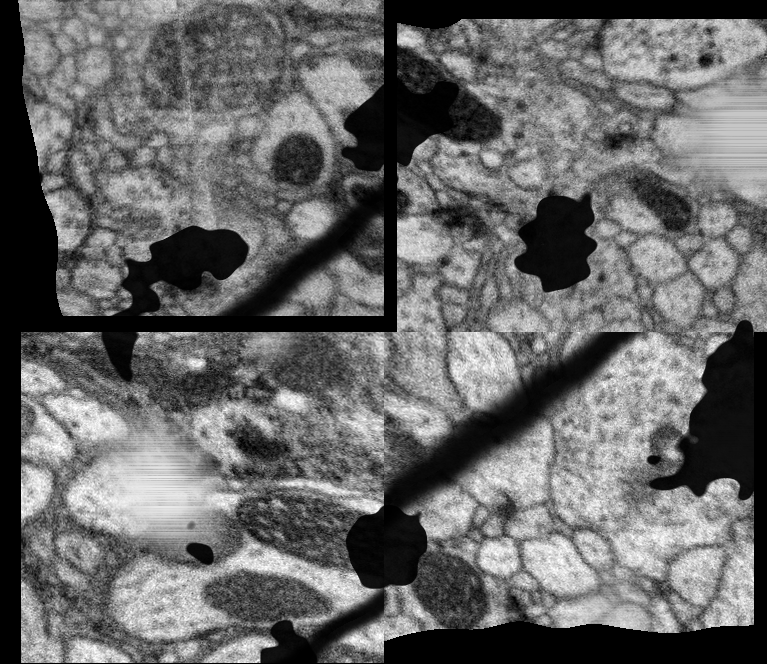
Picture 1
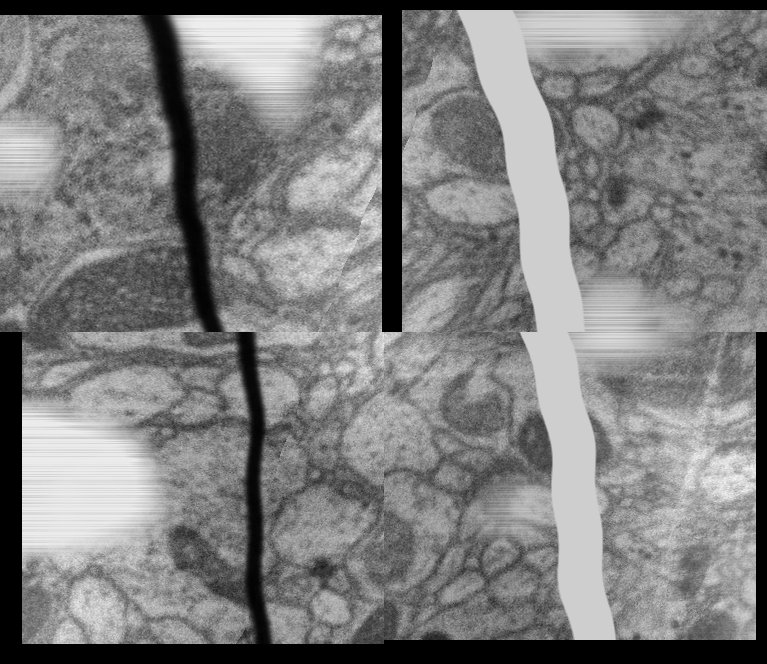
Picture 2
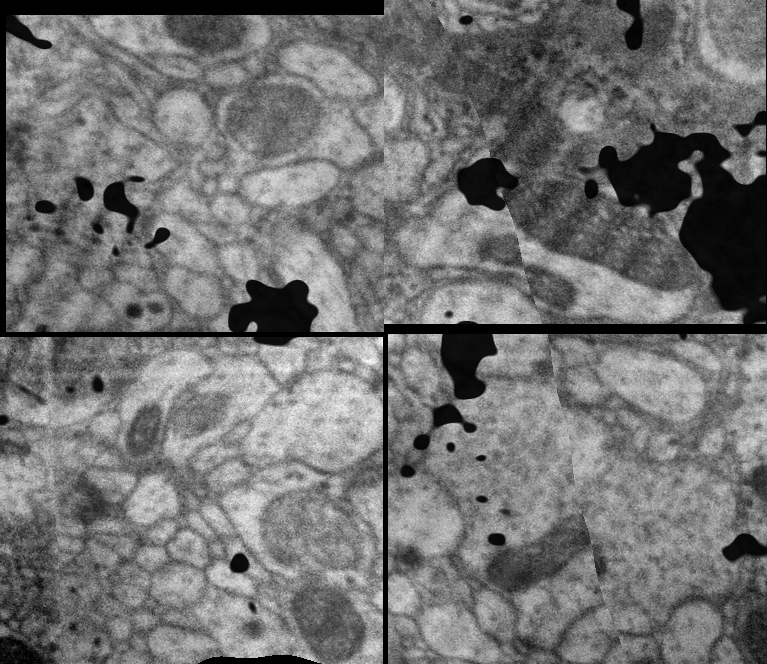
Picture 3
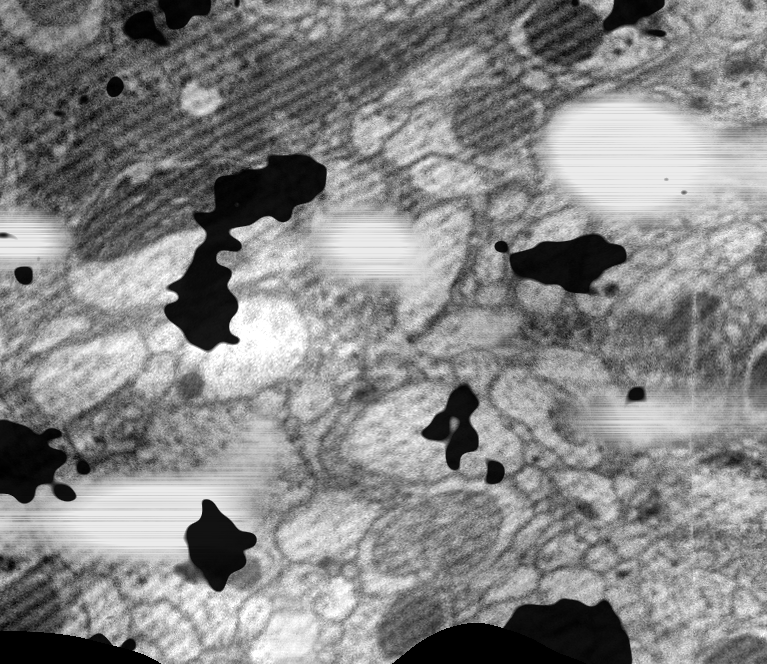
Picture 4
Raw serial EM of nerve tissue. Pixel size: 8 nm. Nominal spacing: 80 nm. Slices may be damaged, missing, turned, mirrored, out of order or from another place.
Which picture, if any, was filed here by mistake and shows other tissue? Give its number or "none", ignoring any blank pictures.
none

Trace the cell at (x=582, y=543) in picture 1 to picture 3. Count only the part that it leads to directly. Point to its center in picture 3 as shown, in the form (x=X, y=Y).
(x=496, y=616)

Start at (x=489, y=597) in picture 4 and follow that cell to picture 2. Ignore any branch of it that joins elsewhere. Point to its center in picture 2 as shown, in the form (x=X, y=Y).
(x=465, y=585)

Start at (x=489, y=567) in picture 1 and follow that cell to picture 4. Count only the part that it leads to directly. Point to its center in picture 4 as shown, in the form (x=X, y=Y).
(x=337, y=600)

